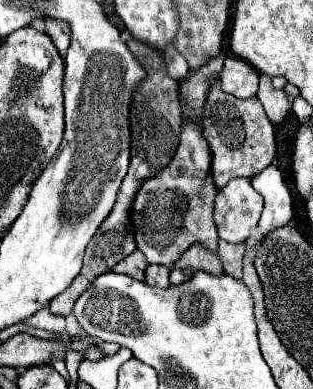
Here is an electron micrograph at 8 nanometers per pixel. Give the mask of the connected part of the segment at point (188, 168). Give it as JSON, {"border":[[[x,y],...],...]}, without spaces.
{"border":[[[224,53],[216,59],[210,59],[206,67],[202,67],[196,73],[188,73],[180,81],[180,91],[186,93],[188,109],[186,115],[186,127],[180,135],[180,145],[170,161],[158,175],[146,179],[140,185],[140,191],[136,191],[132,207],[130,207],[130,221],[134,227],[134,241],[136,247],[146,255],[148,263],[160,263],[166,267],[172,267],[174,261],[194,243],[202,243],[206,249],[216,251],[218,249],[218,233],[216,225],[212,221],[212,209],[214,209],[214,197],[218,193],[218,187],[210,175],[210,149],[206,139],[200,135],[196,117],[202,111],[202,103],[206,101],[206,93],[210,87],[210,79],[222,71]]]}

